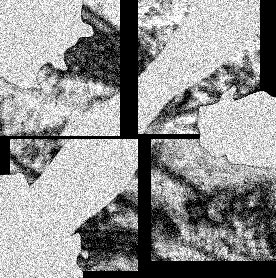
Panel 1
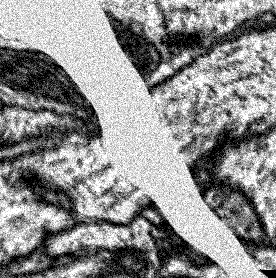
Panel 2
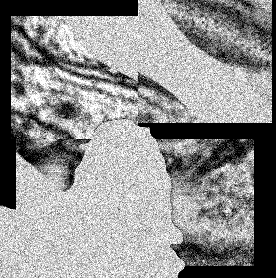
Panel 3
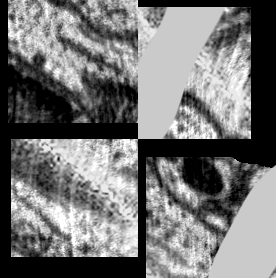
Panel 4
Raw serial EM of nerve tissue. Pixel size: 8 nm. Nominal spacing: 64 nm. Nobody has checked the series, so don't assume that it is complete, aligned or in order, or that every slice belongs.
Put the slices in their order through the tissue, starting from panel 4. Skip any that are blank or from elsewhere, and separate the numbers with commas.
4, 3, 1, 2

